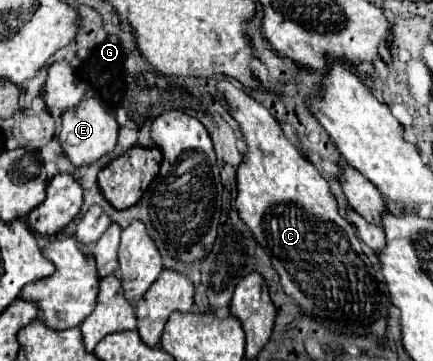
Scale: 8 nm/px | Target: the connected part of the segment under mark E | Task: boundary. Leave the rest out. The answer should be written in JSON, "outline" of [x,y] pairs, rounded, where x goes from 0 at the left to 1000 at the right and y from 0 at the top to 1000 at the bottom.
{"outline":[[[203,258],[203,269],[189,274],[176,302],[152,307],[143,319],[143,363],[134,368],[134,391],[148,429],[162,440],[171,463],[189,463],[189,452],[194,457],[222,452],[231,435],[240,435],[268,407],[268,385],[273,385],[273,341],[263,319],[245,302],[240,280],[217,258]]]}

